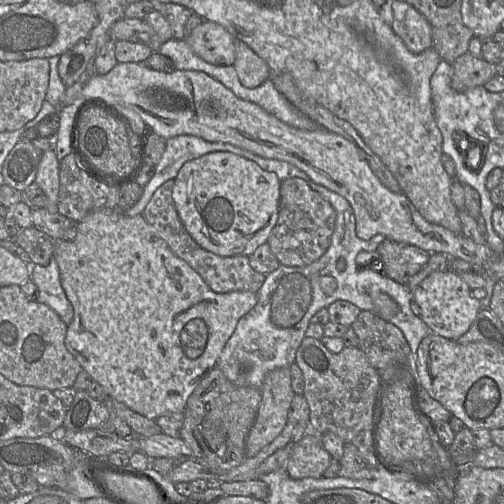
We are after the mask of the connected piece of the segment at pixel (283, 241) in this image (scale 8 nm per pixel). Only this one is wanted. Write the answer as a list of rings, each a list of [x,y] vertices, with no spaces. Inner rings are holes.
[[[293,177],[281,181],[277,222],[267,243],[280,264],[307,266],[318,260],[328,249],[335,229],[336,212],[333,206],[306,181]]]

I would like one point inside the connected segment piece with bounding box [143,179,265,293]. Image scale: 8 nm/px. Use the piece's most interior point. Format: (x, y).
(223, 274)

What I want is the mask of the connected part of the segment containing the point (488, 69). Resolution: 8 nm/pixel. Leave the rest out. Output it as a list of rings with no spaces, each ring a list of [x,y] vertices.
[[[469,52],[458,57],[451,66],[451,87],[458,93],[477,86],[484,86],[497,75],[496,65],[490,64],[482,58],[476,58]]]

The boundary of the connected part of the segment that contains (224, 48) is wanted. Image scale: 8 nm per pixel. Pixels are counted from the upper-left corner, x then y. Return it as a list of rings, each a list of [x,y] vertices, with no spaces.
[[[203,21],[185,39],[194,53],[210,64],[229,66],[235,62],[236,39],[218,23]]]

